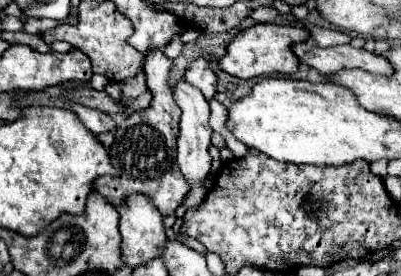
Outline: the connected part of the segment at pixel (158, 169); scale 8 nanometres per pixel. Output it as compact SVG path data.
M161 49L147 53L145 75L147 75L147 87L153 93L151 107L131 113L117 127L115 141L109 149L111 163L117 173L113 177L105 175L95 179L95 191L101 193L105 199L109 199L109 203L113 205L121 205L123 199L131 193L143 193L151 199L151 203L159 209L161 215L173 215L189 191L189 183L185 181L185 177L177 167L177 135L179 135L181 109L173 99L173 91L167 87L171 63L173 61L167 59Z

